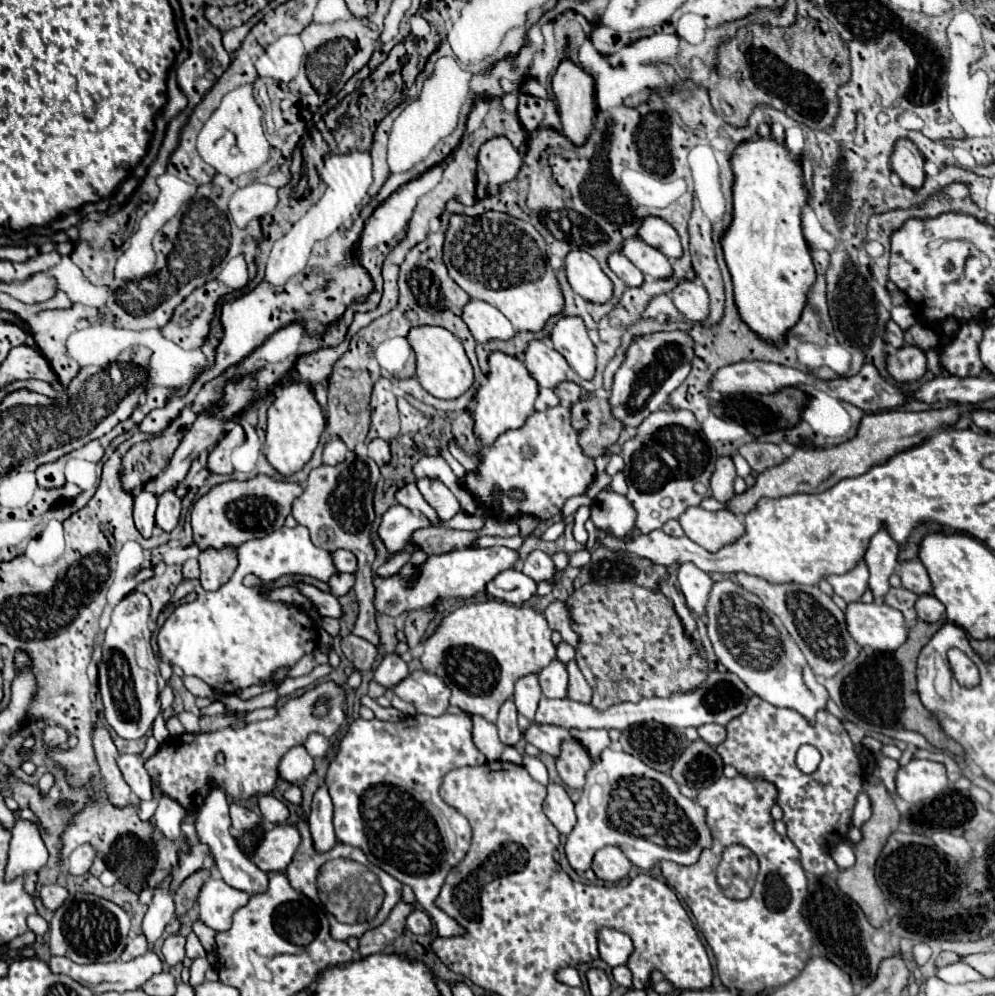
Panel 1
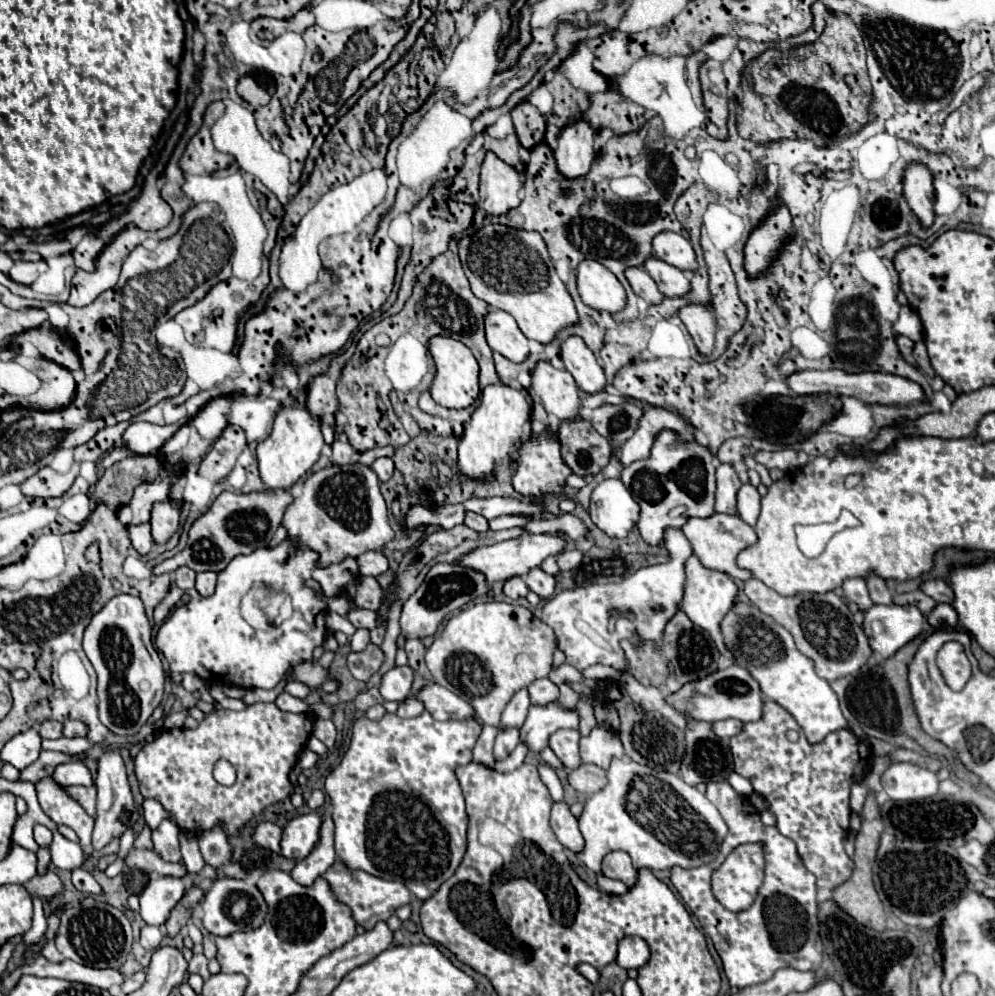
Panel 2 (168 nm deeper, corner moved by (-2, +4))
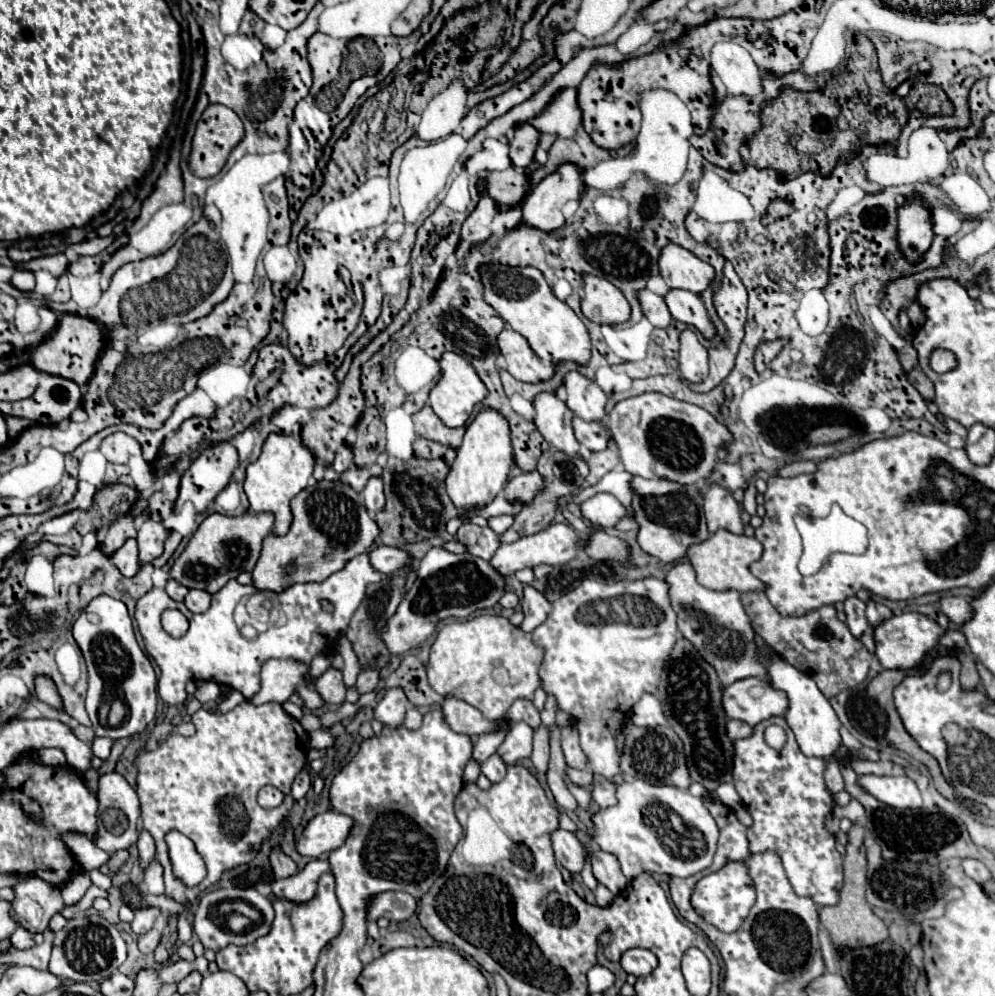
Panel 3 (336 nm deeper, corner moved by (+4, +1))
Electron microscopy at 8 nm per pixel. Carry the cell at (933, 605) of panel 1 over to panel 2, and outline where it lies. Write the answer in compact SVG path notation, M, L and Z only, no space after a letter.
M938 604L932 614L928 616L928 624L934 630L944 630L944 628L956 628L958 626L958 614L950 604Z

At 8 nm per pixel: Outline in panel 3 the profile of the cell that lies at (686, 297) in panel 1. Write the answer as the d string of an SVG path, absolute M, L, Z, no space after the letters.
M686 327L680 333L680 375L686 381L700 381L708 377L708 351L698 341L698 335L692 327Z

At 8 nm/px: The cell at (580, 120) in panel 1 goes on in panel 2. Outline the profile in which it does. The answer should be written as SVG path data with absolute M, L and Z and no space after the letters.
M580 118L572 120L560 132L558 148L554 152L558 174L566 180L576 180L586 176L594 160L592 144L594 144L594 130Z

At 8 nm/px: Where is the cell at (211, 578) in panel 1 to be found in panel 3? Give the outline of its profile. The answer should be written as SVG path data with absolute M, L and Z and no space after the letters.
M190 589L186 599L184 599L184 605L192 611L192 613L202 613L210 607L210 599L212 595L204 589Z

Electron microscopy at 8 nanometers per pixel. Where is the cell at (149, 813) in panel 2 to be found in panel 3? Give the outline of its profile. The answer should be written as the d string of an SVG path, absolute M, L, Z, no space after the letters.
M146 829L140 831L140 837L138 837L136 847L138 847L138 853L140 853L142 867L146 867L146 865L152 861L154 851L156 851L156 847L154 847L154 839L152 839L152 835L150 835Z

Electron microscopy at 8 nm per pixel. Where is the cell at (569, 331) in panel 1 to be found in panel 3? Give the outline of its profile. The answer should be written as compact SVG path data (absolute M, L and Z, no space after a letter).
M568 371L564 377L564 385L568 391L566 403L578 417L588 421L602 421L602 417L606 415L606 395L596 385L596 381L578 371Z

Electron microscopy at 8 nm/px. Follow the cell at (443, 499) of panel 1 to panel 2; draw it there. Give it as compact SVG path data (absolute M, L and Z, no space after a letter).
M468 512L466 514L466 522L464 522L468 528L476 530L476 532L486 532L488 530L488 520L480 514L474 514L474 512Z

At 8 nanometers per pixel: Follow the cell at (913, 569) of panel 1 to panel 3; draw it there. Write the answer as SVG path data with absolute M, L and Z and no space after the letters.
M940 597L938 607L956 625L962 625L964 621L968 621L972 617L970 601L966 597Z

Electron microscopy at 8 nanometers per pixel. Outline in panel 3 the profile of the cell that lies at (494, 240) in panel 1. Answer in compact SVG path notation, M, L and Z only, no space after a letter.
M486 263L480 265L480 283L484 291L484 301L516 331L520 333L530 349L552 363L560 361L576 361L580 365L590 359L590 337L584 323L576 317L576 313L560 301L550 285L546 283L542 271L536 267L510 267L502 263Z

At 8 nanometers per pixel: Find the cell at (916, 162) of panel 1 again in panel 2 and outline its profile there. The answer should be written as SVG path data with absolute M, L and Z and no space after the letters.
M910 164L904 172L904 198L920 220L922 228L934 222L934 186L932 174L924 164Z

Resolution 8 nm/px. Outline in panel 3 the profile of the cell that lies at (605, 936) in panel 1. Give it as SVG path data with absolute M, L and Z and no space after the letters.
M640 947L628 949L628 951L622 955L622 959L620 959L622 969L624 969L626 973L636 975L636 977L642 977L642 975L652 973L654 967L656 967L656 963L658 963L656 955L654 955L652 951L648 951L648 949L640 949Z

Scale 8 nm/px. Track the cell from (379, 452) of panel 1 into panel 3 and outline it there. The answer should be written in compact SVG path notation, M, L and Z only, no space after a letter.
M370 477L364 491L362 491L362 497L364 497L364 505L368 507L370 513L376 513L380 509L384 509L384 493L382 493L382 477Z

